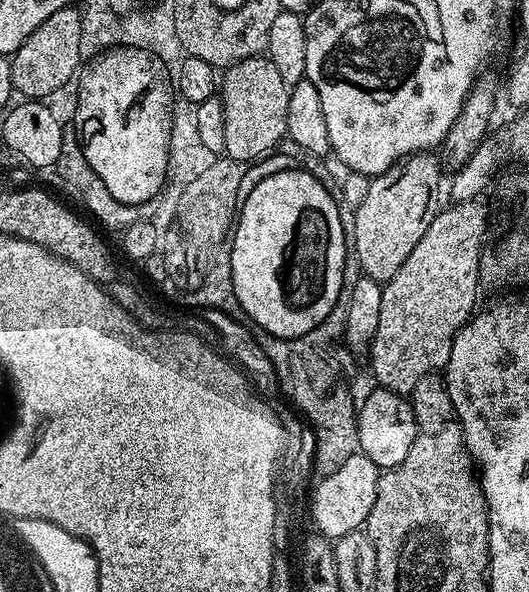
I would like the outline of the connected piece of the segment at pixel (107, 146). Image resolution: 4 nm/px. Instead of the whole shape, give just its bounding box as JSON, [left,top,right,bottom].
[74,48,174,207]

